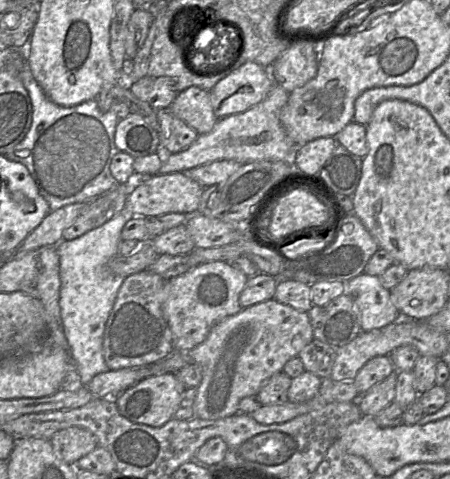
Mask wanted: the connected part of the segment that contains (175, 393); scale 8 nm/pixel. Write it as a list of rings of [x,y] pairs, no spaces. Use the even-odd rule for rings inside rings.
[[[165,373],[150,376],[123,391],[116,399],[119,413],[129,421],[151,427],[160,427],[174,418],[174,413],[182,400],[185,385],[176,374]]]

